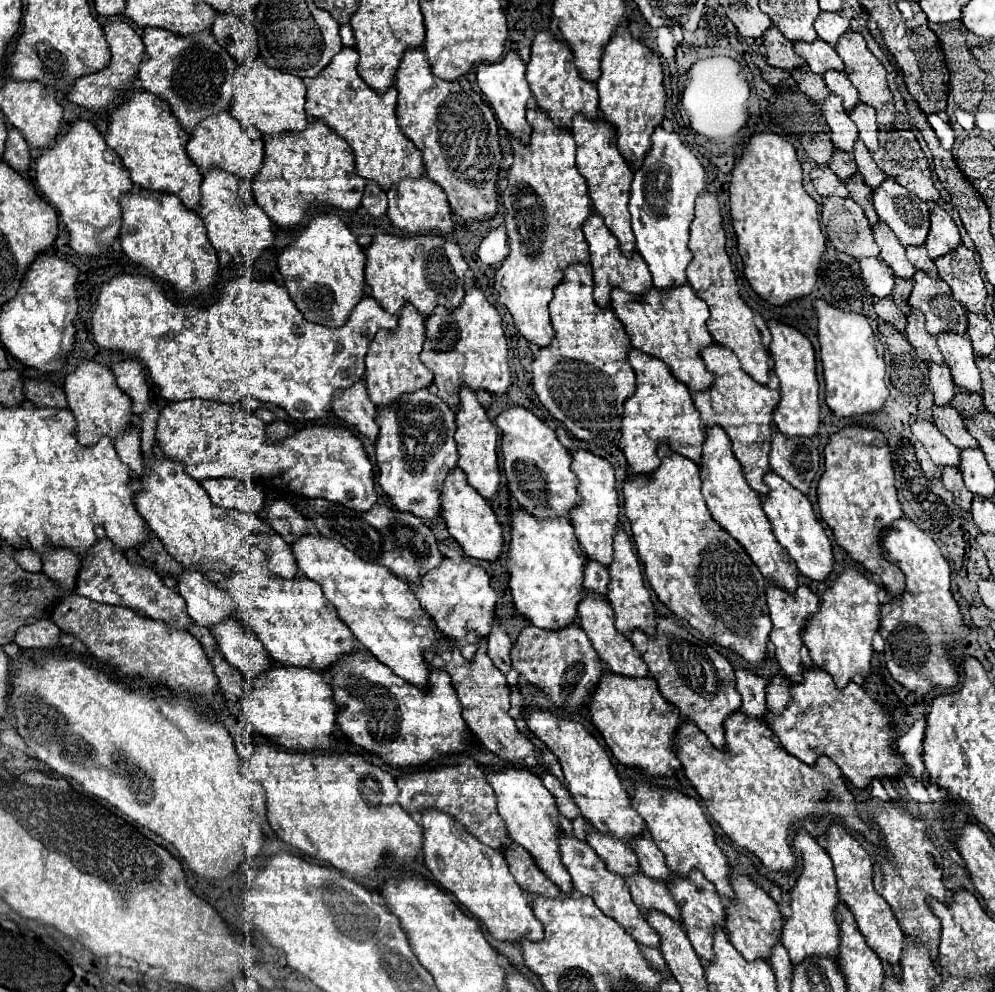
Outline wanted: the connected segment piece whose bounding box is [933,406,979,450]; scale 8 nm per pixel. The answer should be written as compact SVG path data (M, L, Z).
M935 406L933 408L933 420L937 424L937 428L949 438L951 444L955 444L959 450L967 450L967 448L979 448L977 440L967 432L963 418L959 416L959 412L951 406Z

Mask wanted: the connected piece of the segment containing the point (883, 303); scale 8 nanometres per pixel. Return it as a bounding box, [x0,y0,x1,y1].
[875,298,907,332]

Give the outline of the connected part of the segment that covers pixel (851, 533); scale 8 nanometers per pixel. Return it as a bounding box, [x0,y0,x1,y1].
[817,424,905,594]

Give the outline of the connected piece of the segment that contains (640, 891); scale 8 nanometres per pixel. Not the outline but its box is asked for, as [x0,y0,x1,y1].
[625,870,679,920]

